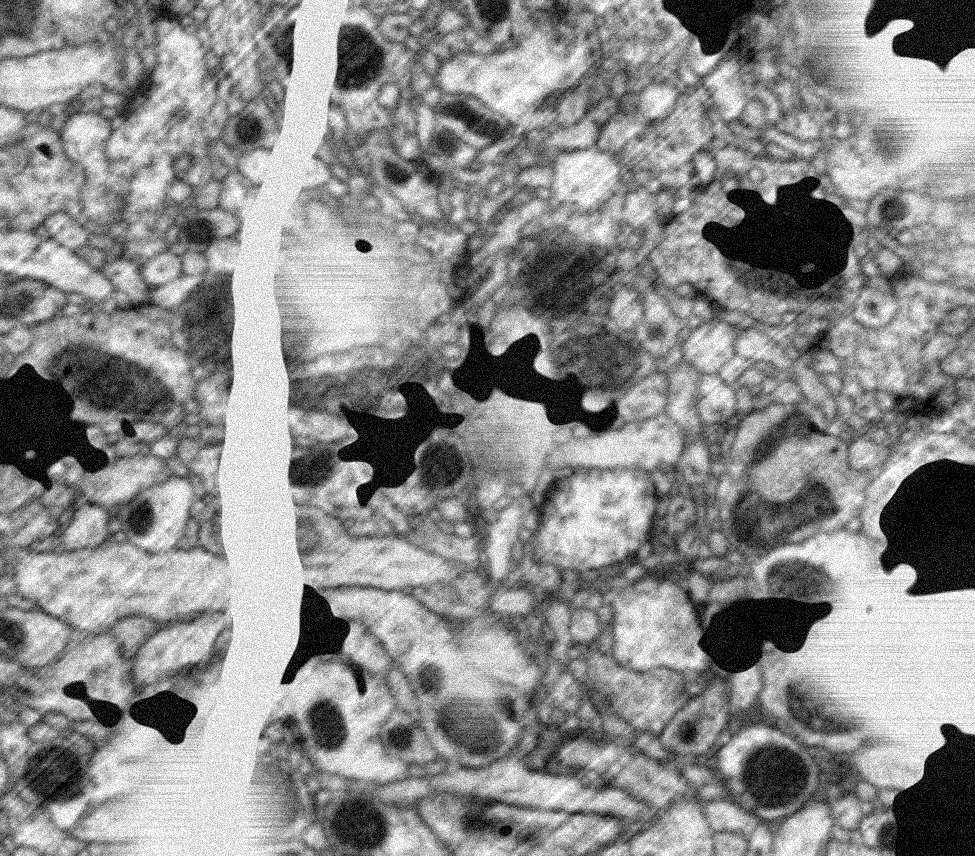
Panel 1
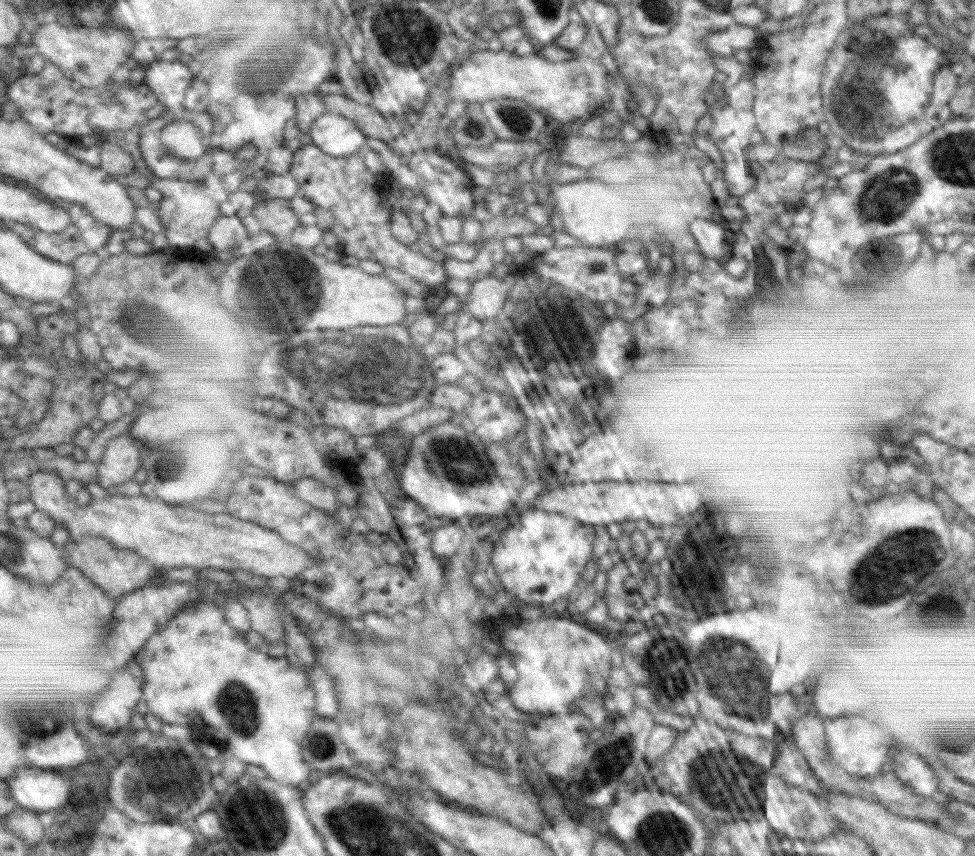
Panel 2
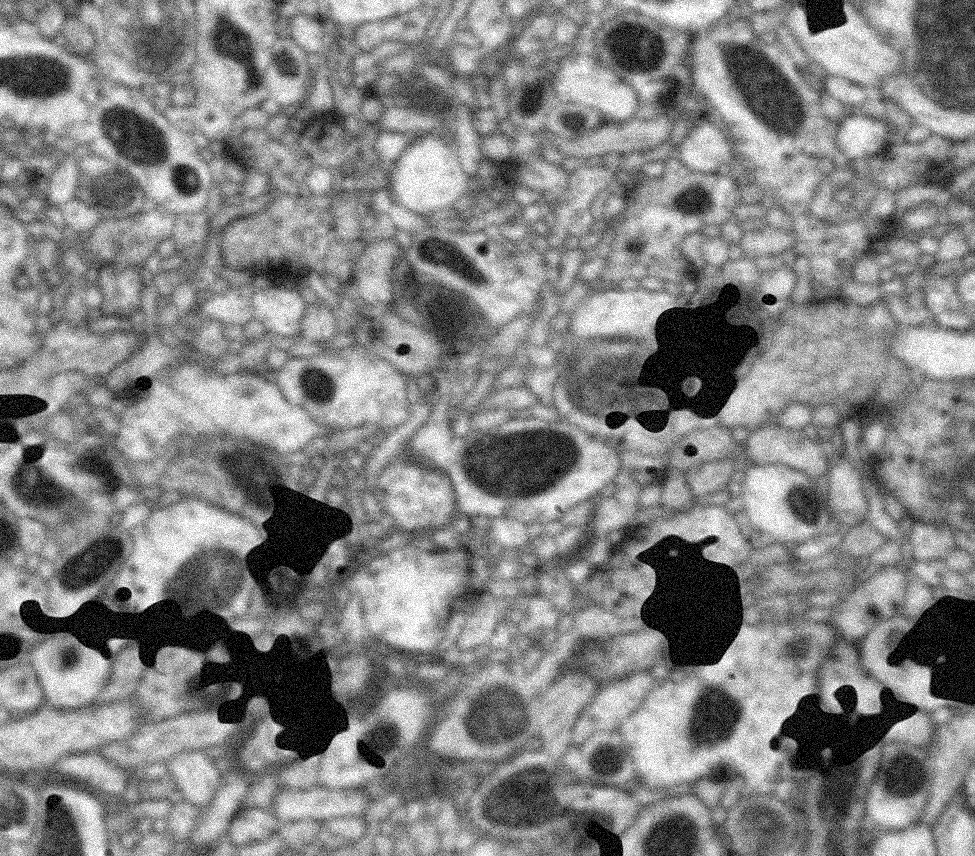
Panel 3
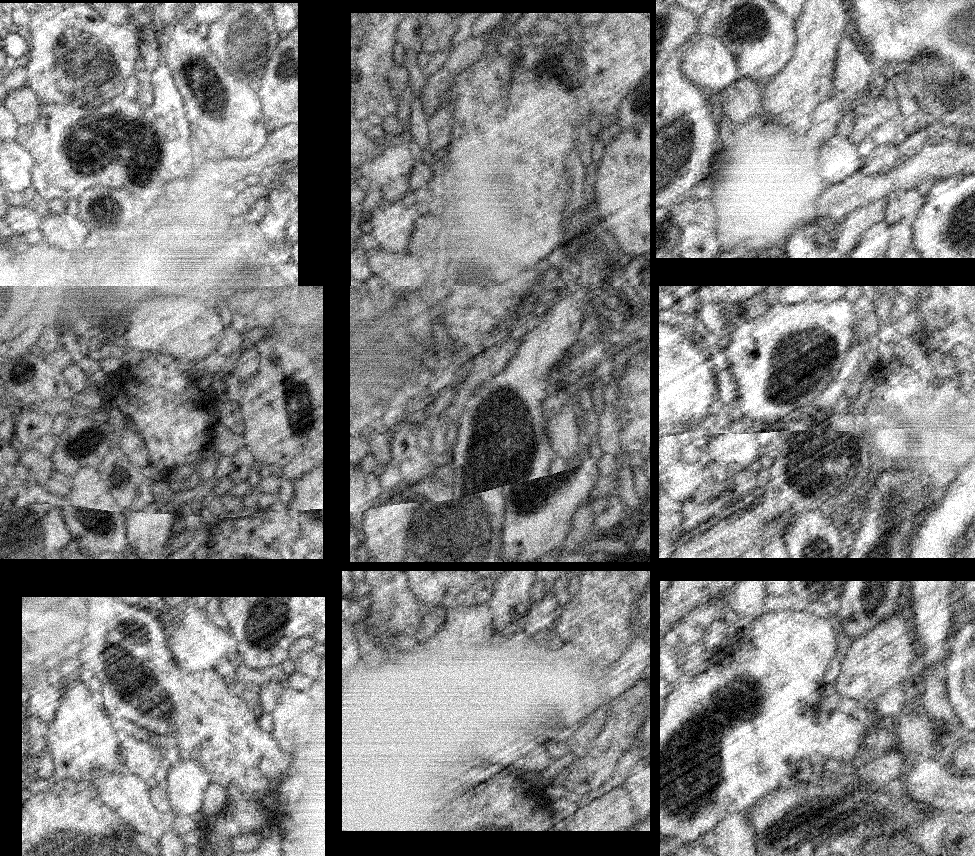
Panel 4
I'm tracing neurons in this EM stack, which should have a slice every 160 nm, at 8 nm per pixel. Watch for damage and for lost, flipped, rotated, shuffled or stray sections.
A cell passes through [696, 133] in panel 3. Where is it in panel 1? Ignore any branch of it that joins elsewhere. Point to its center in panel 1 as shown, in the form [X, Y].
[260, 166]

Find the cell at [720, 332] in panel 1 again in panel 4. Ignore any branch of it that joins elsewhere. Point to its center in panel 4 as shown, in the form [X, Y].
[391, 222]

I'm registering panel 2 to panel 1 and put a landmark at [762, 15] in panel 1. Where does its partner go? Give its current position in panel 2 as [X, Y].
[793, 51]

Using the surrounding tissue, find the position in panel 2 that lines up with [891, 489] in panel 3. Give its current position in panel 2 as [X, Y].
[88, 425]

